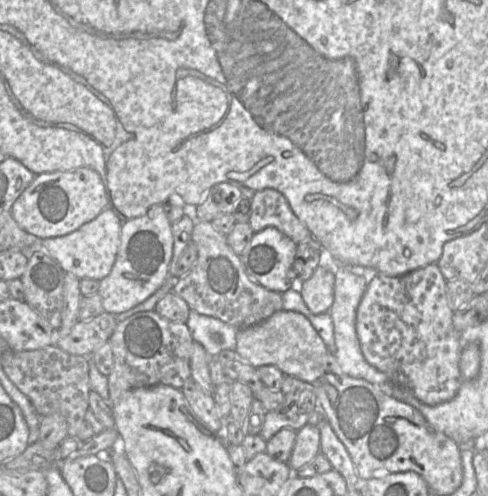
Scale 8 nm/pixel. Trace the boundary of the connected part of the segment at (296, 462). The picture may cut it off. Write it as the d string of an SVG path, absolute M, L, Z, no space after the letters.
M307 424L297 431L288 465L294 472L309 464L320 453L320 432L315 425Z

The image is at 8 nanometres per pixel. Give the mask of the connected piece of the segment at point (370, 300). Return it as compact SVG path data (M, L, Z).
M436 263L429 264L425 267L398 277L388 277L376 274L369 282L357 309L356 332L362 354L365 360L378 371L385 374L390 382L394 385L402 387L405 390L409 390L420 402L429 406L435 406L448 402L456 396L462 384L462 376L459 370L459 359L462 348L460 345L459 332L456 331L453 325L453 315L454 312L450 309L447 301L446 279L443 277Z

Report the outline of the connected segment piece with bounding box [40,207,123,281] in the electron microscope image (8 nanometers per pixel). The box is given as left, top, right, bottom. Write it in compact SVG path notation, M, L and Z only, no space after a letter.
M107 207L93 220L71 233L41 239L41 248L60 264L65 273L70 273L79 280L100 281L111 272L114 265L120 246L122 223L114 211Z

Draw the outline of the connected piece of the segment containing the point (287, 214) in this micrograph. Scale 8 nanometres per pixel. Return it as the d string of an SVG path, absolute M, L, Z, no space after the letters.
M274 189L255 192L251 199L251 216L248 224L254 233L274 227L297 245L308 238L314 238L294 215L286 198Z

